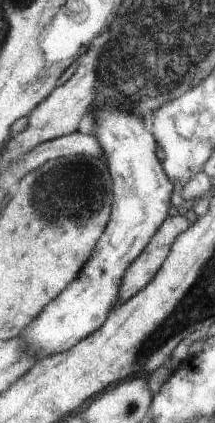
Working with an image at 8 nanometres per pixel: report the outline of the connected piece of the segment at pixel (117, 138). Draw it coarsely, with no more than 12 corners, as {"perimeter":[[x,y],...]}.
{"perimeter":[[94,113],[115,179],[83,273],[22,335],[71,350],[122,302],[128,269],[171,217],[176,183],[151,126]]}

